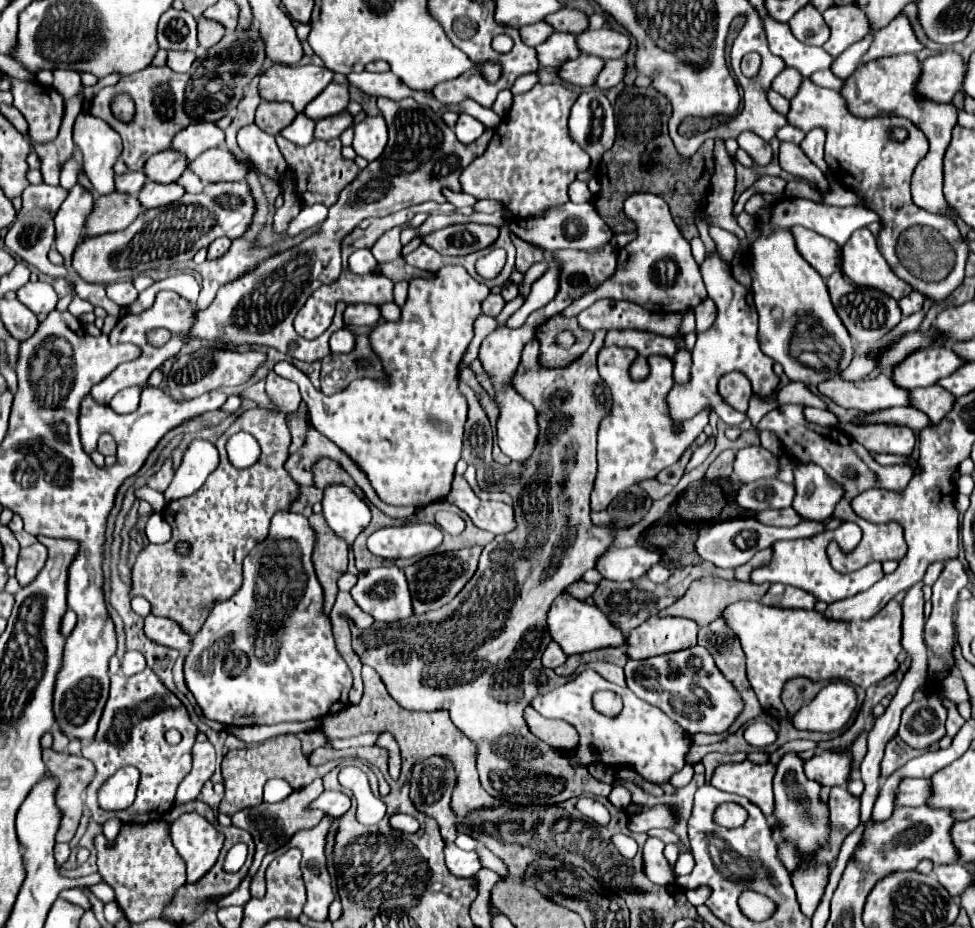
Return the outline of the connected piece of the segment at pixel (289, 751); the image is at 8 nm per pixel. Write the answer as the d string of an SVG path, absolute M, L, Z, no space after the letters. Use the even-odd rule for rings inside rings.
M285 734L277 738L269 738L257 746L245 748L245 750L229 750L223 756L223 784L225 784L225 796L221 800L219 812L233 816L233 812L249 806L257 806L263 802L263 786L271 778L283 778L287 780L295 790L305 788L315 778L321 776L321 768L311 766L307 758L301 752L301 742L295 734Z

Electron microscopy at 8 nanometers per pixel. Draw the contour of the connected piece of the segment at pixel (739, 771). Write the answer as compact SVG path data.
M751 760L743 762L729 762L715 768L711 776L711 786L723 792L741 794L753 804L761 808L761 812L771 820L773 816L773 776L775 776L775 764L753 764Z

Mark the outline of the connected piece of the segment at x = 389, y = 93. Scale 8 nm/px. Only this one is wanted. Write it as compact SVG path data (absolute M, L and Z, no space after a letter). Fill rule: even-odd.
M352 72L347 75L347 82L361 88L365 94L385 96L385 98L391 98L391 100L401 100L401 98L407 98L407 96L413 94L393 72L385 72L385 74Z

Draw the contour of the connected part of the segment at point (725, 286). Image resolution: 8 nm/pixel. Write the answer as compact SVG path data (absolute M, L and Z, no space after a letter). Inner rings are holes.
M717 250L705 254L705 260L701 264L701 274L703 274L703 282L707 286L707 294L717 304L719 314L717 314L713 328L697 333L699 338L693 348L691 382L673 386L673 390L669 392L669 410L671 410L673 420L681 422L681 420L687 420L687 416L697 414L697 410L711 406L727 426L739 426L747 418L747 414L729 408L729 404L725 404L721 400L721 396L717 392L717 380L733 370L739 370L745 375L750 375L753 390L760 397L766 398L766 394L771 396L777 390L780 379L773 371L774 361L769 356L765 356L760 349L757 339L758 315L755 312L755 304L753 304L753 292L749 288L741 286L733 278L731 266L719 256ZM737 332L739 332L739 336L737 336Z

